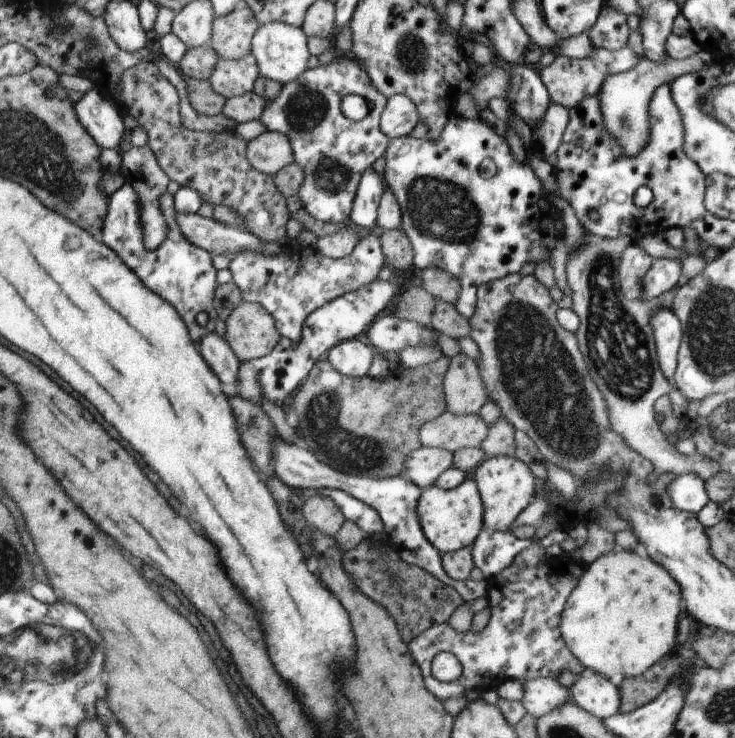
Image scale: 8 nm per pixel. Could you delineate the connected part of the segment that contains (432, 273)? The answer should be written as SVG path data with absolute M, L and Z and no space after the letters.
M436 267L421 270L422 288L438 301L455 304L459 296L459 282L443 270Z

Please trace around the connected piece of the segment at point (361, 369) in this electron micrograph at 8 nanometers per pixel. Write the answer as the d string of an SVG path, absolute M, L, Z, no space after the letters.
M357 337L337 344L324 358L337 373L359 378L367 375L373 352L375 350L362 337Z

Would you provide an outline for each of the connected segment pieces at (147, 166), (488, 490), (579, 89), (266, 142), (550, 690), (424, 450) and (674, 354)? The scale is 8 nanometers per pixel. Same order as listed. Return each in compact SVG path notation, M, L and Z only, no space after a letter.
M149 146L131 148L123 154L122 171L126 173L128 181L137 190L139 200L141 200L141 224L143 224L143 242L147 250L157 250L163 246L163 242L169 236L169 224L162 209L162 197L167 193L167 184L169 184L169 176L167 172L161 168L157 156L153 154L153 150Z
M514 456L487 457L470 476L477 484L477 492L481 496L481 508L484 508L484 529L509 531L509 526L513 524L517 514L533 502L533 478L535 476L527 465Z
M625 46L620 50L605 50L603 48L595 48L589 52L589 56L583 59L573 59L567 56L556 55L555 59L546 68L541 68L538 73L539 80L546 89L550 102L559 104L565 109L577 106L579 100L585 100L587 96L594 96L601 86L601 82L605 76L609 74L618 74L630 70L637 61L641 60Z
M265 131L249 142L247 160L259 172L273 176L293 161L291 144L283 134Z
M551 678L530 679L521 682L523 698L519 700L523 710L535 719L549 714L563 702L571 701L569 690Z
M420 447L417 451L409 452L403 464L405 468L399 472L399 477L413 482L419 489L425 489L435 484L452 467L453 456L447 449Z
M657 308L649 316L649 326L653 328L656 357L659 359L660 372L673 386L683 330L680 321L672 314L671 309Z

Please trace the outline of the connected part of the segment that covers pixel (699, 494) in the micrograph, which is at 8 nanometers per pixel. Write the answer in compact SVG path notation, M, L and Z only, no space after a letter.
M695 474L678 475L665 486L665 494L673 508L681 512L698 512L709 502L704 482Z

